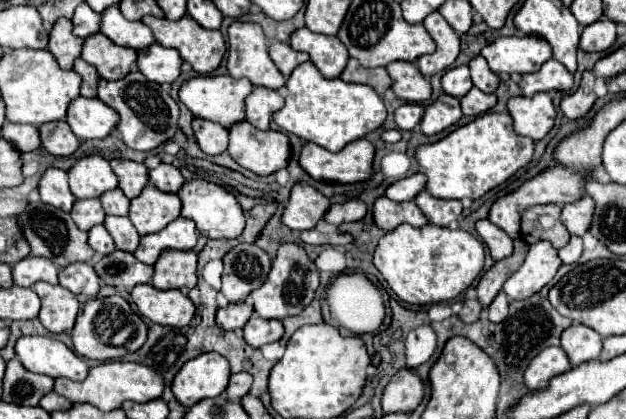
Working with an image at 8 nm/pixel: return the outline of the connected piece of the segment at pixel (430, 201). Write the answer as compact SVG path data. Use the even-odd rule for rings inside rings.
M425 190L417 194L415 204L429 218L429 222L437 224L437 226L449 226L463 212L461 200L439 200L439 198L427 194Z

